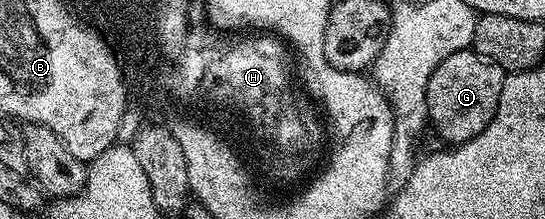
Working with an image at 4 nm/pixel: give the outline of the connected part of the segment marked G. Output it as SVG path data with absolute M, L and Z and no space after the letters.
M471 48L451 53L432 71L428 80L428 121L436 128L438 136L455 147L474 139L494 119L506 71L493 65Z

